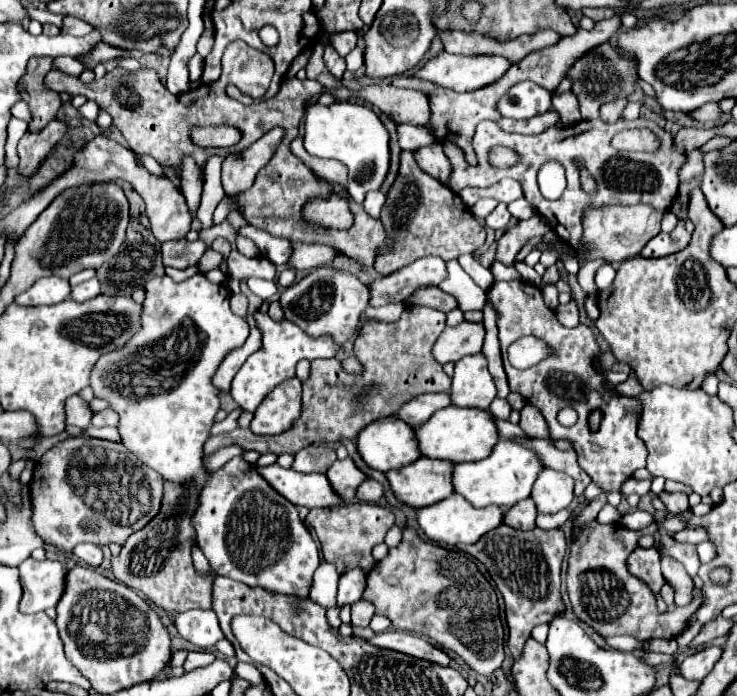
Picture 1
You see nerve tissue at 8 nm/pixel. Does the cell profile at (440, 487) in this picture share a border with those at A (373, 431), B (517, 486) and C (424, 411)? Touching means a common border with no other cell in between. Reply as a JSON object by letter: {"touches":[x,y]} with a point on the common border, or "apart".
{"A":{"touches":[404,464]},"B":{"touches":[452,478]},"C":"apart"}

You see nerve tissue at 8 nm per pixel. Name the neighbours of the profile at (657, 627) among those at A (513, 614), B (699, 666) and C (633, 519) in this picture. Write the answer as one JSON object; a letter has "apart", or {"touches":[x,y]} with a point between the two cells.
{"A":{"touches":[565,560]},"B":"apart","C":{"touches":[632,530]}}

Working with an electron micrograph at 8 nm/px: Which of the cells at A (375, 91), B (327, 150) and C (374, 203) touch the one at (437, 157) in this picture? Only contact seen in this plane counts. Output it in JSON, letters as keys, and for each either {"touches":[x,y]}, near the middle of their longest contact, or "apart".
{"A":"apart","B":"apart","C":"apart"}

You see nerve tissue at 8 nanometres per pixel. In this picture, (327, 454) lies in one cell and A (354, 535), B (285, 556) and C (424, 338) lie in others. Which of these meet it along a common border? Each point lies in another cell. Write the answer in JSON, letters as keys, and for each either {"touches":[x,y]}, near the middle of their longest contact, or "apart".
{"A":"apart","B":"apart","C":{"touches":[312,444]}}

